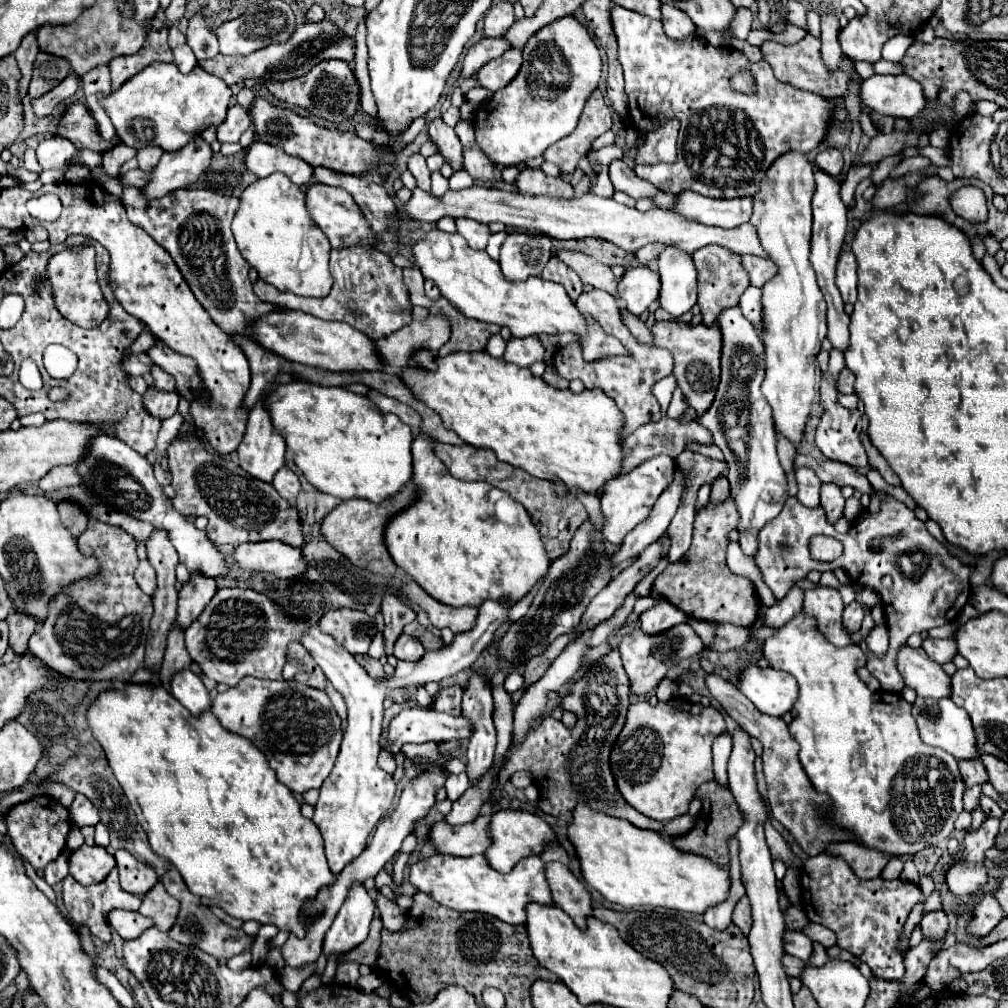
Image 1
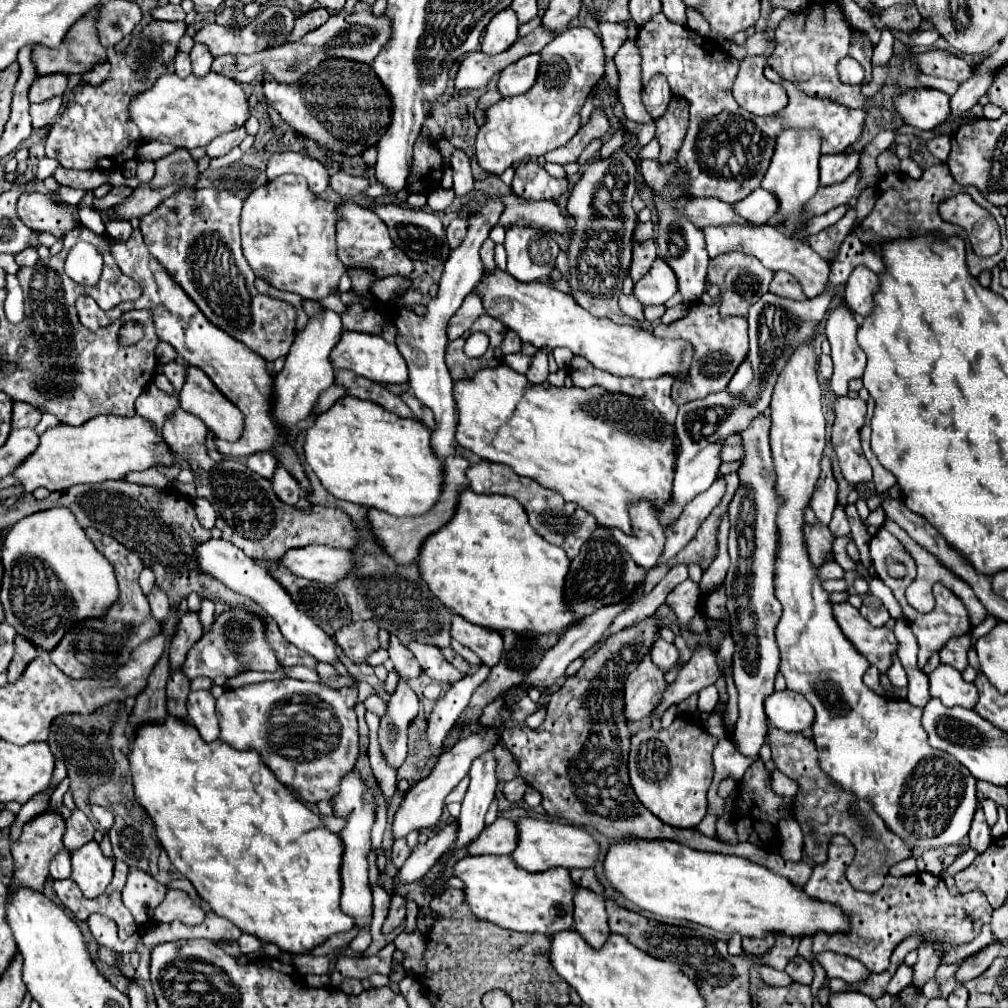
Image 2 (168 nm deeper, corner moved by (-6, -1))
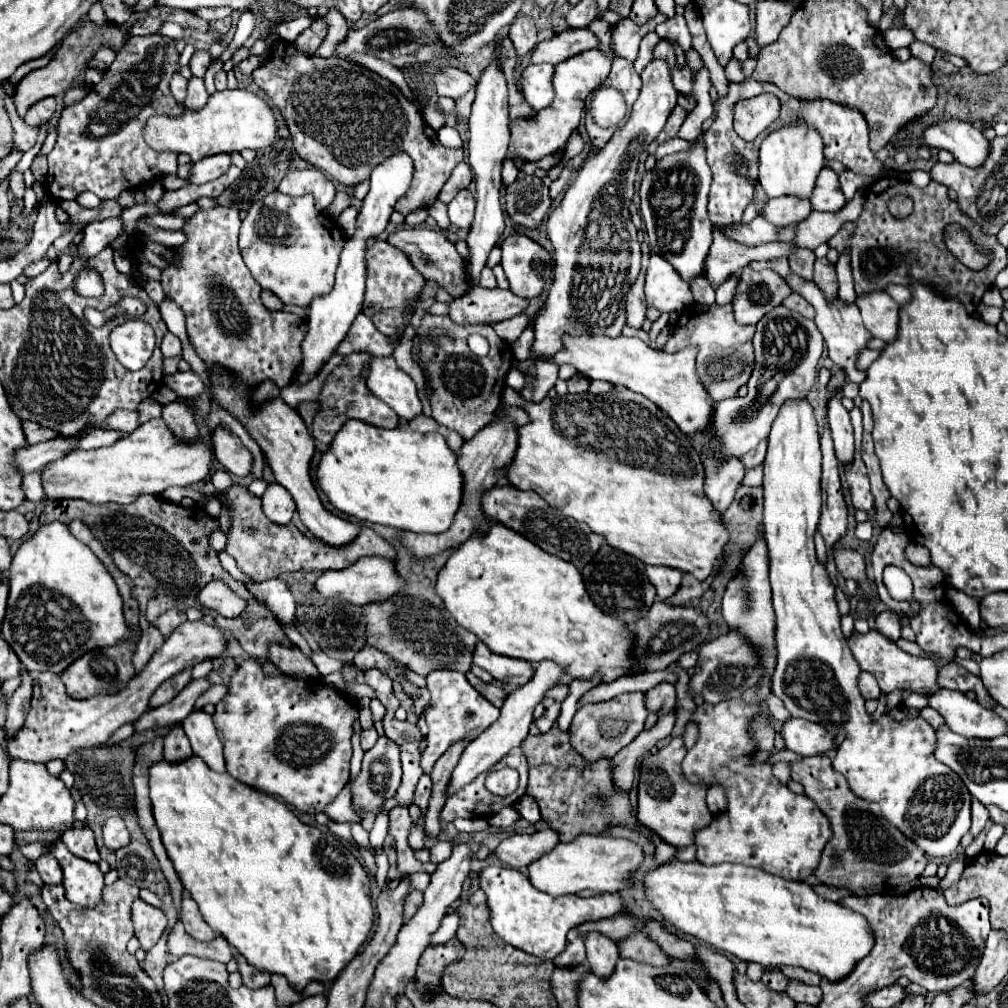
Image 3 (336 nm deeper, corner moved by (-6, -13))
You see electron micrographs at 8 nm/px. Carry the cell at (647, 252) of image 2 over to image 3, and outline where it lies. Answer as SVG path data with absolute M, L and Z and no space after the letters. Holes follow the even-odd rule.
M641 244L641 274L637 277L637 282L631 286L631 290L625 296L625 310L627 310L627 326L641 328L645 322L645 294L643 294L643 282L645 282L645 268L643 268L643 258L645 262L650 260L652 252L650 248L643 248ZM650 250L650 252L649 252Z

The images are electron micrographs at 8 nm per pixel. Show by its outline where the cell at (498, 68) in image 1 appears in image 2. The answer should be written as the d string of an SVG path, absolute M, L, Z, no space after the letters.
M529 54L527 58L521 58L519 62L513 62L503 72L499 72L497 90L503 96L523 94L535 84L537 70L539 70L539 54Z

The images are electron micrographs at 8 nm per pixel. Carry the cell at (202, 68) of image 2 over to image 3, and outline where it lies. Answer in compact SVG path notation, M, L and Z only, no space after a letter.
M191 78L189 86L187 86L187 98L185 98L183 106L195 112L195 110L201 110L207 104L207 98L209 98L209 94L205 90L203 78Z

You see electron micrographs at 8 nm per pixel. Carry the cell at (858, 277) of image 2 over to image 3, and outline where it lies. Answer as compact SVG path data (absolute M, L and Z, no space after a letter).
M873 292L857 298L857 306L863 314L865 328L885 344L897 338L899 328L899 304L887 292Z

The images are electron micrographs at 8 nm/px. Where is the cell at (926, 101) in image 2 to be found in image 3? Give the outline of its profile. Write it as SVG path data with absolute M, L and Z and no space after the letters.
M961 120L939 122L927 128L925 140L931 148L951 152L953 158L967 168L983 166L989 154L989 140L983 132Z

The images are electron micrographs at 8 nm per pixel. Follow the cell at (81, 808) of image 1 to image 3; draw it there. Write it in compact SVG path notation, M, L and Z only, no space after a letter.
M119 816L109 818L105 822L105 826L103 826L103 842L111 850L119 850L119 848L123 848L123 846L127 846L131 842L131 834L129 834L125 822Z

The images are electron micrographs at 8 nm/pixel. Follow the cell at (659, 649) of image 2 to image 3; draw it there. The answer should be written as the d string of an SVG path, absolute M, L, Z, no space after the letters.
M663 682L645 692L645 706L649 712L655 712L657 716L669 714L675 708L675 686Z

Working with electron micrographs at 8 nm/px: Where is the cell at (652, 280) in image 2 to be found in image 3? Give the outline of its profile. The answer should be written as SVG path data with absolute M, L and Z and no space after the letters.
M657 254L651 256L651 262L647 266L645 296L647 304L655 306L661 312L683 310L693 302L693 294L687 282L683 282L683 278L675 274L675 268L663 262L663 258L659 258Z

